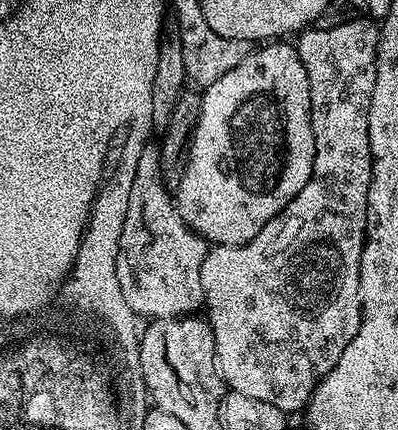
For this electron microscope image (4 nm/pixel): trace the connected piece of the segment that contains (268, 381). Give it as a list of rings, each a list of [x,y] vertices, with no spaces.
[[[348,17],[345,23],[336,23],[333,27],[313,26],[299,32],[294,46],[302,57],[302,65],[306,65],[306,77],[310,81],[310,117],[312,118],[312,132],[314,133],[314,169],[310,181],[248,243],[240,247],[213,246],[207,252],[202,261],[202,293],[204,294],[204,307],[208,315],[206,322],[212,326],[214,333],[214,345],[216,346],[216,364],[220,370],[220,376],[224,379],[224,386],[229,392],[237,391],[252,397],[257,401],[269,402],[275,408],[285,413],[303,412],[308,406],[314,389],[320,383],[330,369],[342,357],[342,349],[354,341],[354,337],[360,328],[362,317],[362,301],[360,300],[360,258],[364,248],[364,233],[368,229],[368,190],[372,180],[372,154],[370,153],[370,133],[368,132],[368,110],[370,109],[370,97],[374,93],[374,77],[376,76],[376,50],[380,40],[379,26],[368,17]]]

